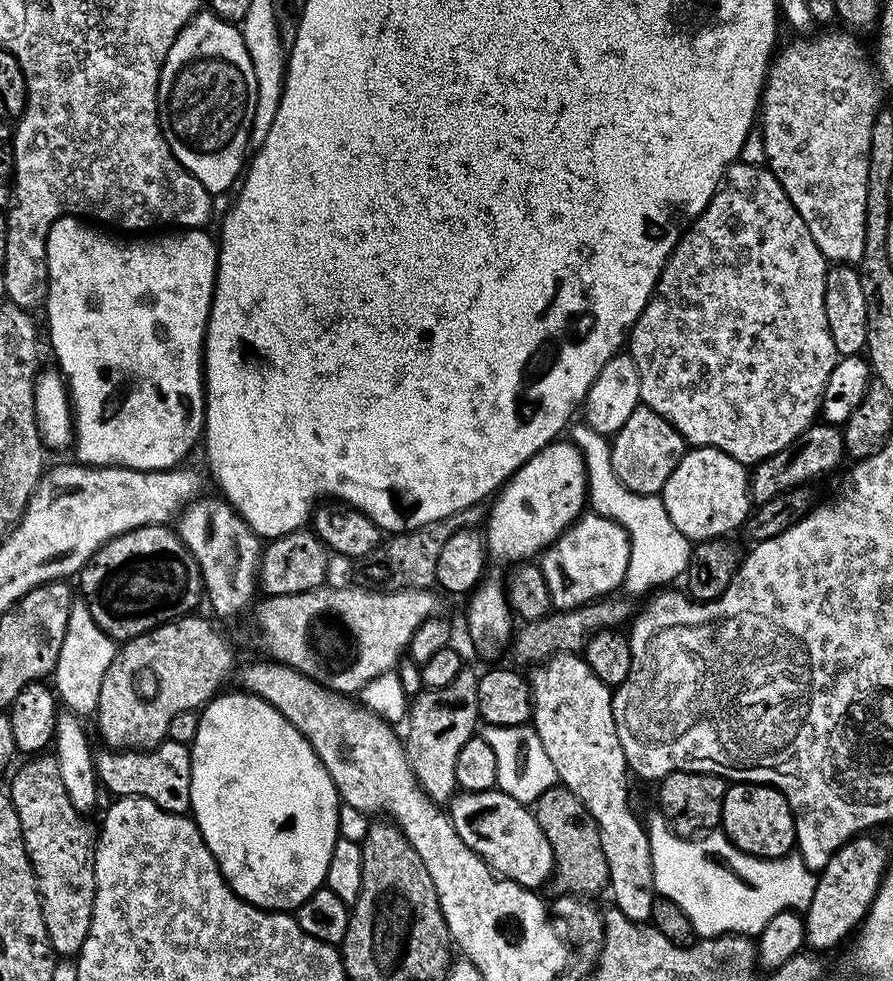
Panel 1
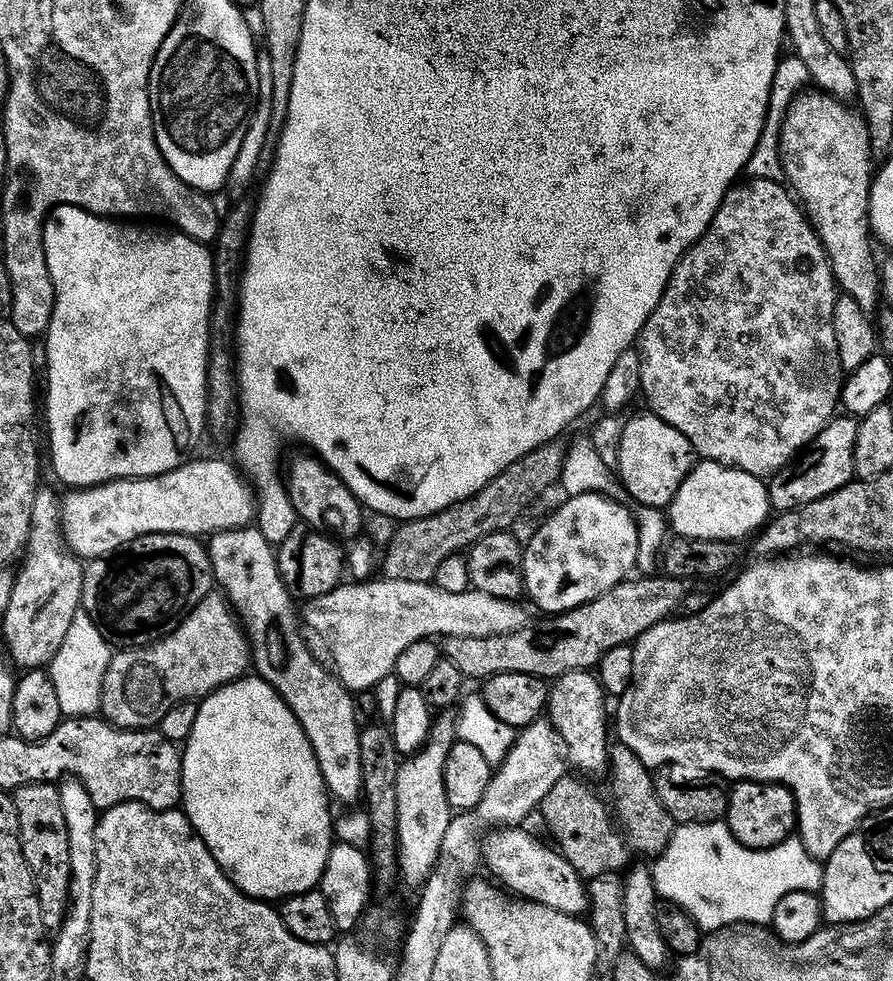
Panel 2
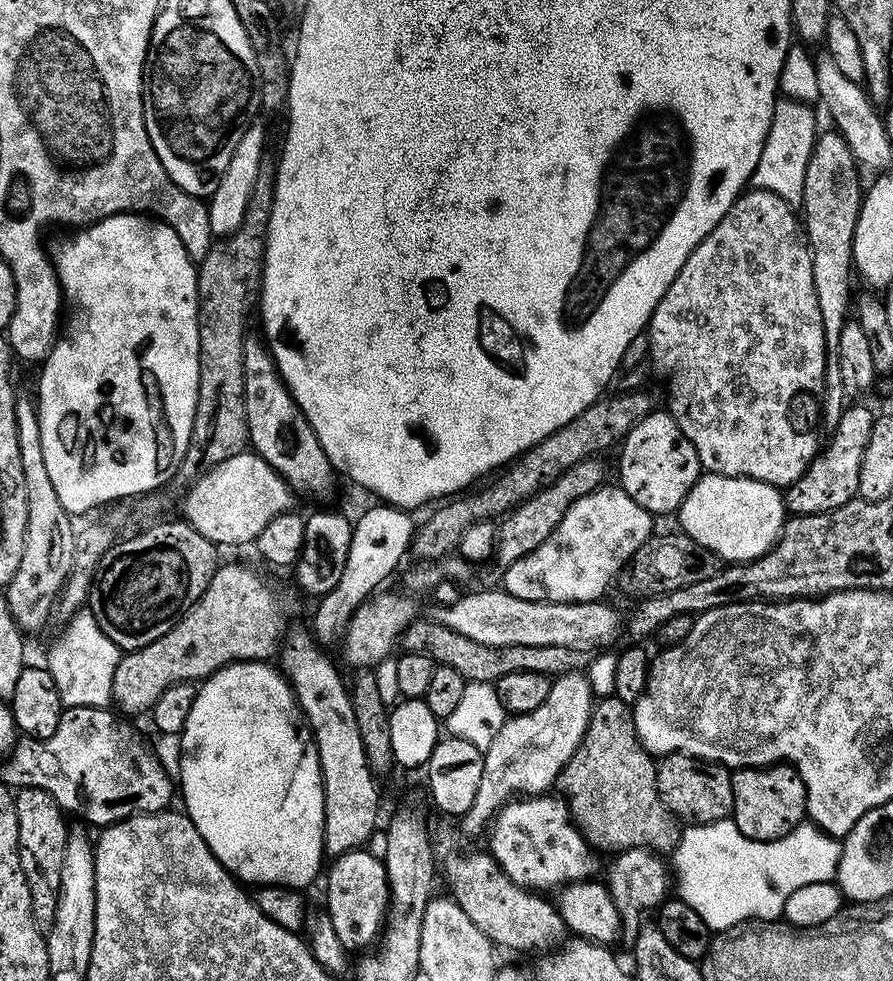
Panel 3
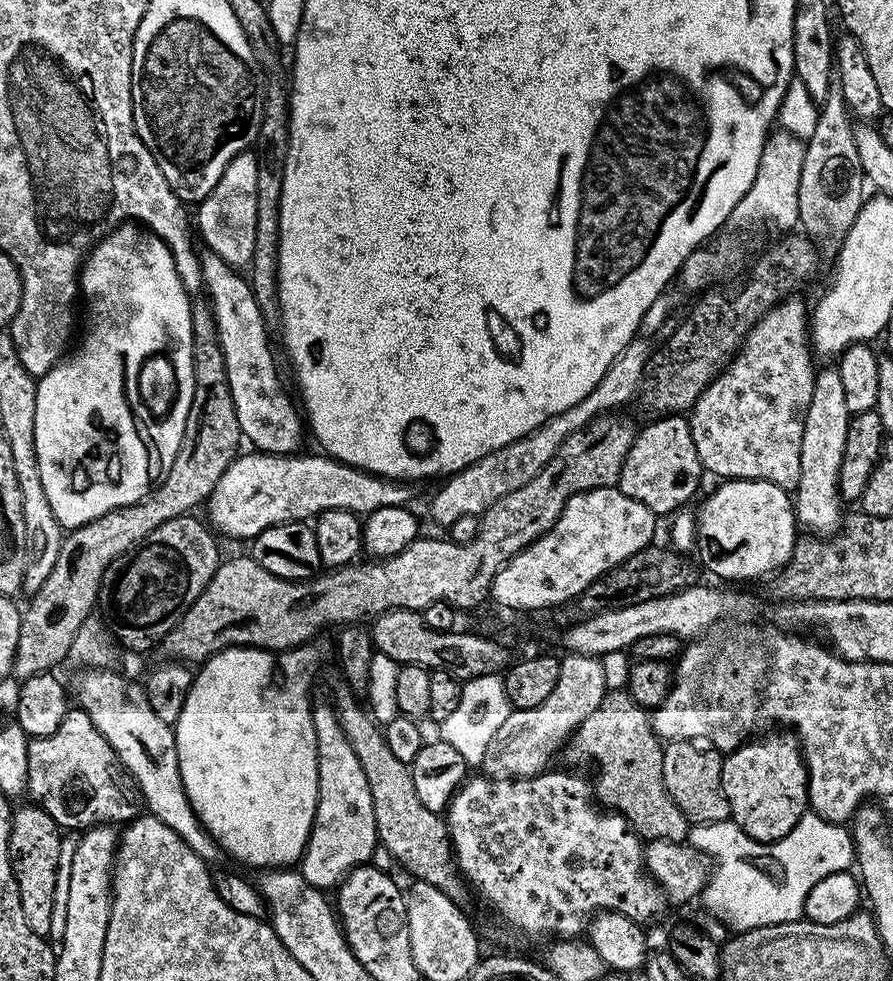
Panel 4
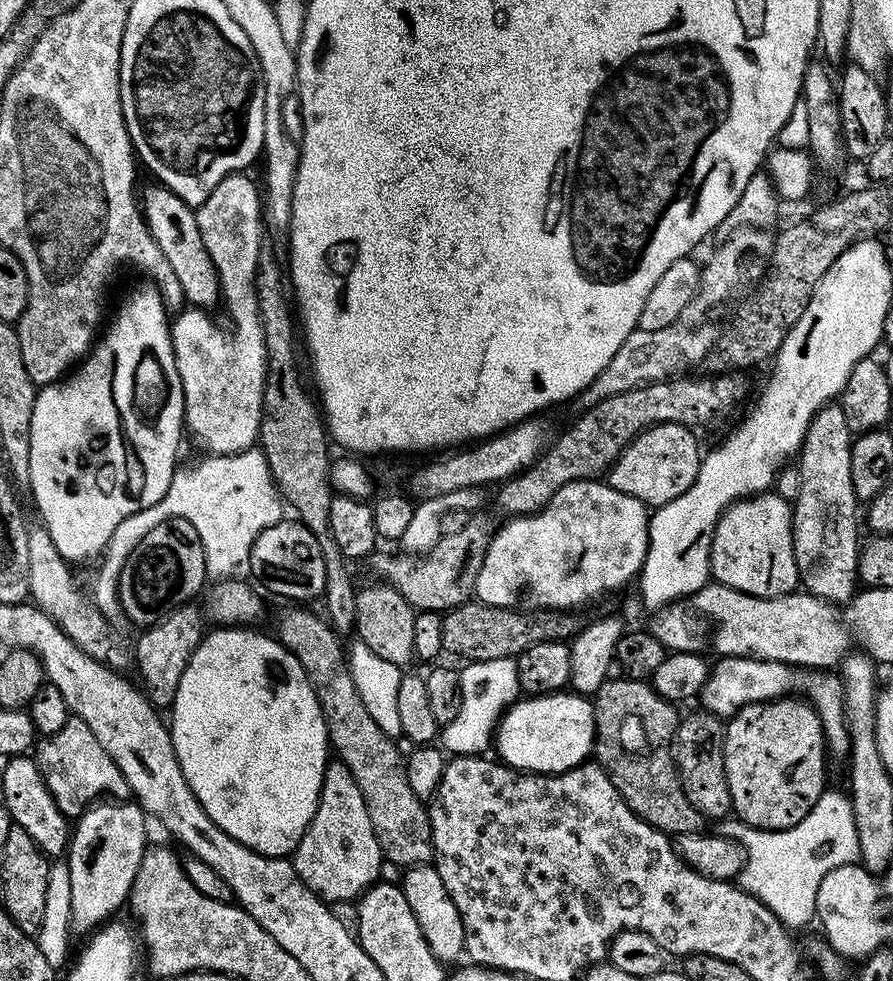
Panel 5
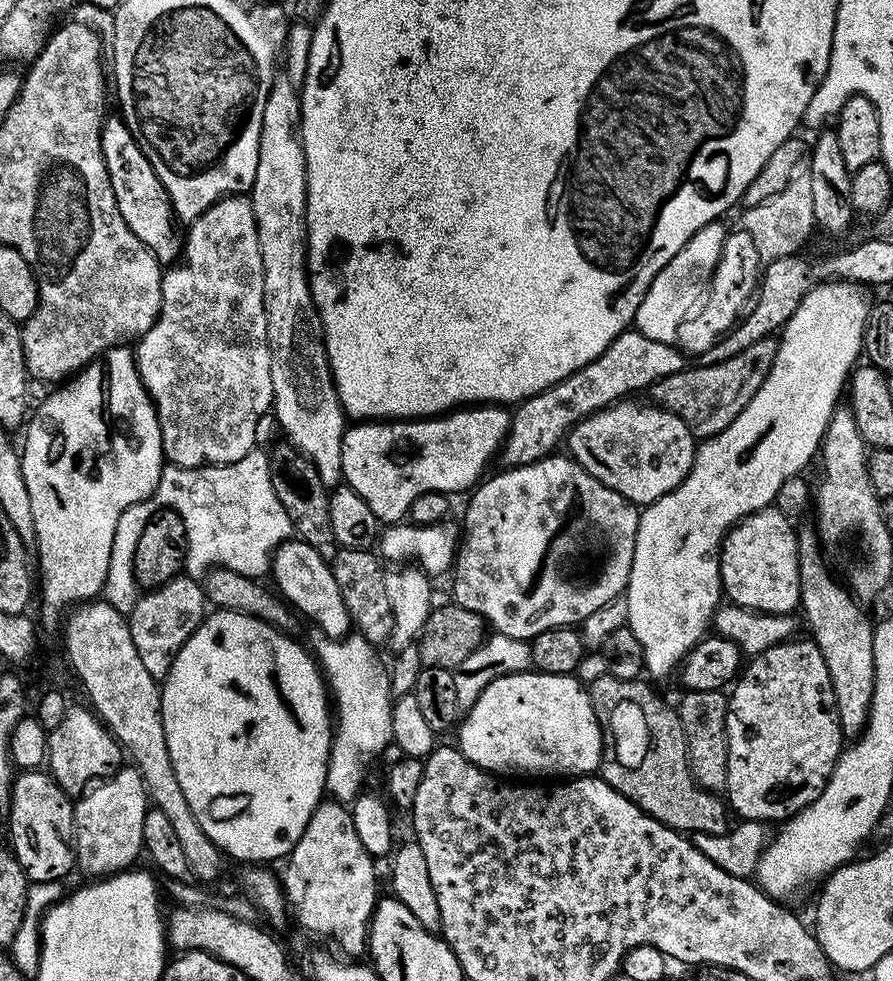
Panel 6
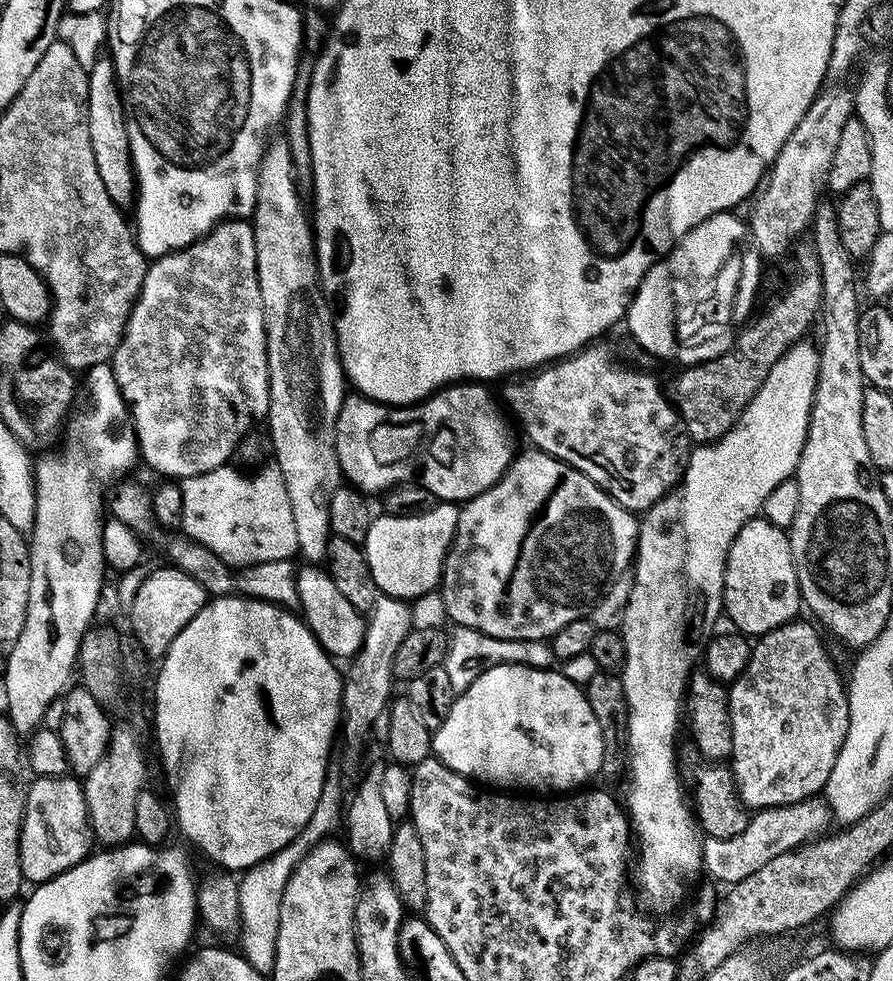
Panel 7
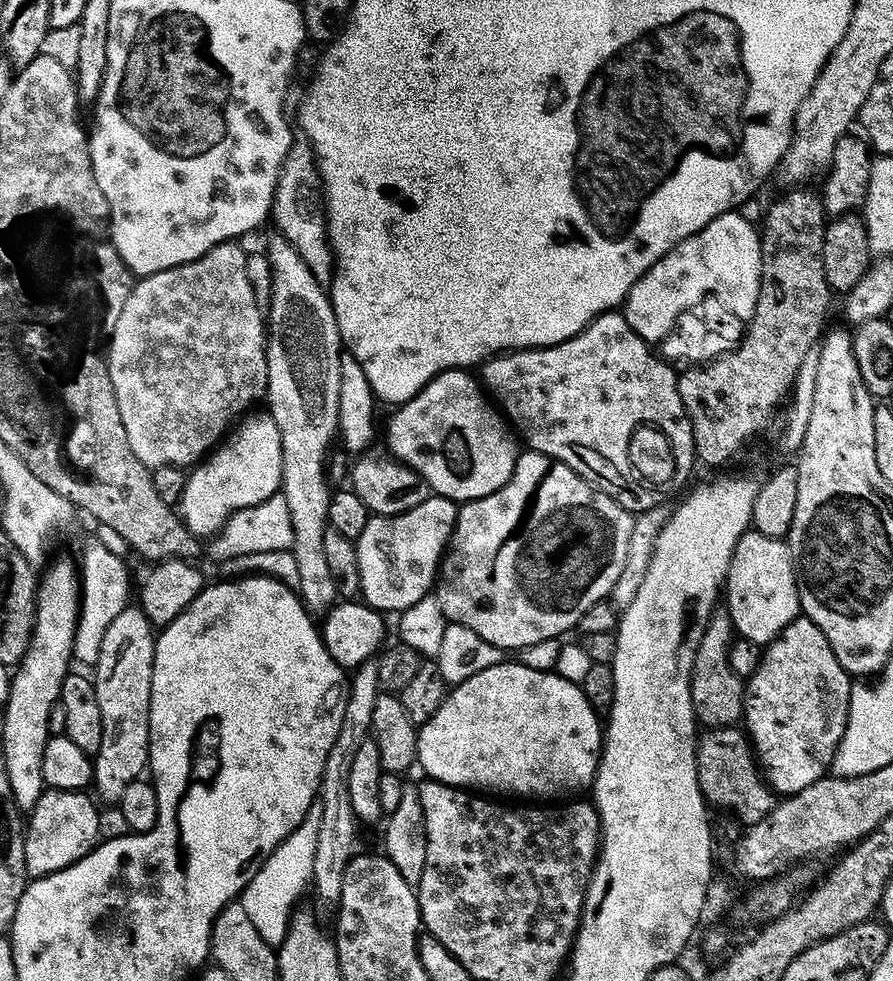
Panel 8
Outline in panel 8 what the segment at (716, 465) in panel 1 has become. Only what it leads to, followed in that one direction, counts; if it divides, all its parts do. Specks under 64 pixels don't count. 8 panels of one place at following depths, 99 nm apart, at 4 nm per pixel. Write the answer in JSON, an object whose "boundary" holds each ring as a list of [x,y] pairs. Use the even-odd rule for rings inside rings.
{"boundary":[[[755,530],[744,532],[738,538],[722,592],[725,597],[728,595],[726,607],[733,629],[743,639],[761,646],[771,644],[772,639],[790,621],[801,615],[796,575],[792,569],[792,555],[787,543]]]}

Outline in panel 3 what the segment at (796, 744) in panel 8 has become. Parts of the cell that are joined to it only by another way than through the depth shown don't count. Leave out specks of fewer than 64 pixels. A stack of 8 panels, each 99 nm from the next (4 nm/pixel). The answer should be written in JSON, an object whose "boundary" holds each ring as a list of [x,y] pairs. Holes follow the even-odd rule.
{"boundary":[[[787,762],[767,768],[738,768],[732,772],[734,806],[730,819],[751,840],[777,840],[805,823],[808,803],[806,786],[795,768]]]}

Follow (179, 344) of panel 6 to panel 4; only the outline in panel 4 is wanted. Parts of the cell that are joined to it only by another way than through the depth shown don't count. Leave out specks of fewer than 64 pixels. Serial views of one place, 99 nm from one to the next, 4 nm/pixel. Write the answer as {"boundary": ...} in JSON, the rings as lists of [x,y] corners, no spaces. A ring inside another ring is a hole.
{"boundary":[[[255,151],[240,152],[226,166],[222,178],[218,178],[218,186],[210,190],[205,200],[199,201],[197,212],[194,212],[194,224],[198,236],[205,240],[207,251],[218,254],[233,266],[251,265],[254,254],[254,222],[258,222],[258,166]]]}

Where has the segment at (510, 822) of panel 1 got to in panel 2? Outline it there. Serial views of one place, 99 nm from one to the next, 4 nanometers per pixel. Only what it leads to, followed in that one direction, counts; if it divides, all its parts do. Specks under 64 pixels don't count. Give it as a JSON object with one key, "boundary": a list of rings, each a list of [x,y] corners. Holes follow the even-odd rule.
{"boundary":[[[500,826],[489,831],[482,840],[482,864],[497,876],[495,879],[513,897],[521,901],[550,906],[574,917],[579,917],[587,909],[586,884],[574,866],[570,866],[555,847],[547,848],[542,841],[535,840],[524,826]]]}

